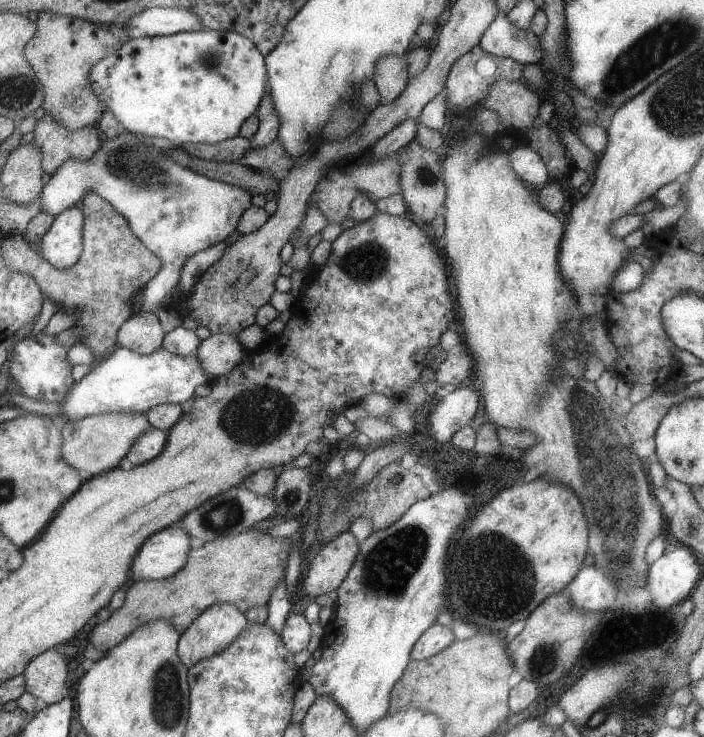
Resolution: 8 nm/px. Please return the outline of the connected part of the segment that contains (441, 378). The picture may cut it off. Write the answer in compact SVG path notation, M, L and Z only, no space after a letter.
M459 345L444 354L439 363L433 367L433 380L437 384L446 382L456 385L471 374L473 360L471 360L469 352L462 345Z

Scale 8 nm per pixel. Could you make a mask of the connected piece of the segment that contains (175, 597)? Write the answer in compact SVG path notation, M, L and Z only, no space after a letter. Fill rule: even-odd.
M253 527L239 534L231 536L217 536L215 540L210 540L202 544L195 544L190 549L188 562L175 572L173 576L164 579L155 580L139 580L133 582L125 594L125 602L121 604L119 610L115 610L111 614L109 620L105 620L103 624L93 626L91 630L91 646L101 652L106 652L109 648L113 648L129 636L131 632L139 628L141 624L153 622L153 620L169 620L174 627L182 633L192 622L207 610L212 604L232 604L236 605L242 613L256 606L263 606L272 598L272 592L276 590L277 584L281 584L281 580L285 580L285 572L289 572L289 556L293 556L293 548L299 549L299 544L292 544L289 538L271 537L265 532L266 530L256 530Z

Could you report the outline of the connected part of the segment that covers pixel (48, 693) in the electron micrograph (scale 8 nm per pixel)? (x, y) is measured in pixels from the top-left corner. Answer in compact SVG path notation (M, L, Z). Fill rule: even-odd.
M51 648L49 652L37 656L37 660L31 660L21 675L25 682L25 692L41 700L44 705L50 705L67 696L65 674L65 658Z

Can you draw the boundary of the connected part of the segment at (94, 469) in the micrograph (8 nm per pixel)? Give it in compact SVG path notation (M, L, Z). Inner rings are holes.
M125 412L117 414L96 414L85 416L83 420L73 420L60 424L60 433L63 437L63 446L60 448L61 457L65 464L76 468L81 476L91 478L109 468L115 468L117 462L127 454L129 446L152 426L145 414L137 412L136 415L126 415Z

